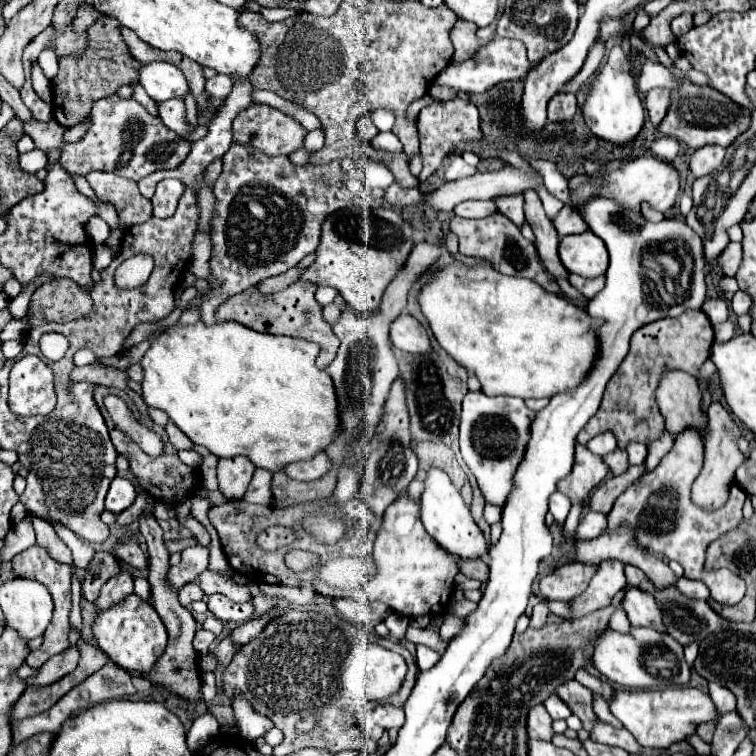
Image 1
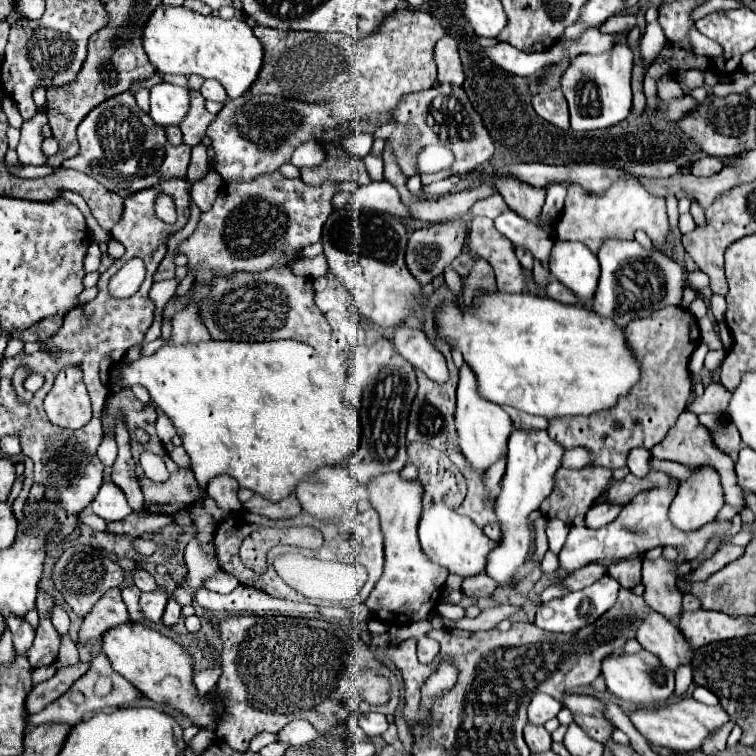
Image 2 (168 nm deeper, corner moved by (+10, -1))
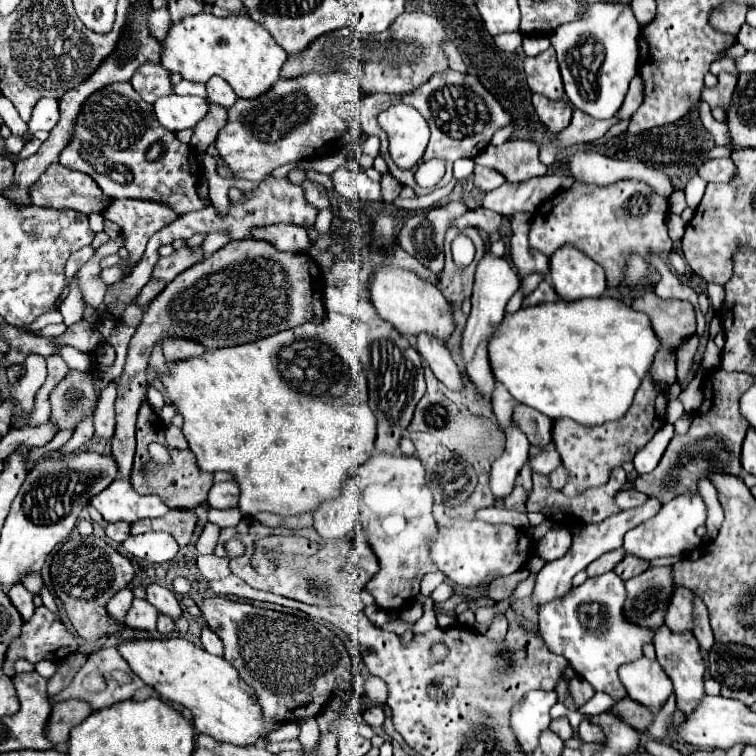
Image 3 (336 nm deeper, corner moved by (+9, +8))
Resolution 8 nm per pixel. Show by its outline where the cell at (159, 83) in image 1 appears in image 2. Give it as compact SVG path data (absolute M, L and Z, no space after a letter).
M160 82L150 88L150 118L160 124L178 126L188 112L188 92L176 84Z

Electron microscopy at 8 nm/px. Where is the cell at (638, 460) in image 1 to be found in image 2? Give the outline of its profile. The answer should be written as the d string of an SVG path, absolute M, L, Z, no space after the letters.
M634 448L634 450L628 454L626 466L630 468L630 472L632 472L634 476L642 478L642 476L648 474L650 458L652 458L652 452L650 452L650 450L646 450L646 448Z

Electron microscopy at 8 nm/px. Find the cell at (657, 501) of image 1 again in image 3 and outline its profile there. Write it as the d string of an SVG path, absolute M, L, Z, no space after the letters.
M649 499L647 503L643 503L641 507L637 509L629 509L629 511L621 511L619 515L613 515L609 519L605 519L603 523L599 525L583 525L583 527L577 527L577 533L573 537L573 547L569 549L569 553L563 557L563 559L557 559L557 561L551 561L551 563L545 563L545 567L537 573L535 577L535 587L533 587L533 593L531 593L531 601L535 605L535 609L539 609L541 603L547 603L547 601L553 601L561 595L565 595L569 589L571 589L571 579L581 571L585 569L591 561L595 561L597 557L601 557L603 553L607 551L613 551L613 549L619 549L623 545L623 535L637 527L639 523L643 523L645 519L653 517L657 511L661 509L661 503L657 499Z

